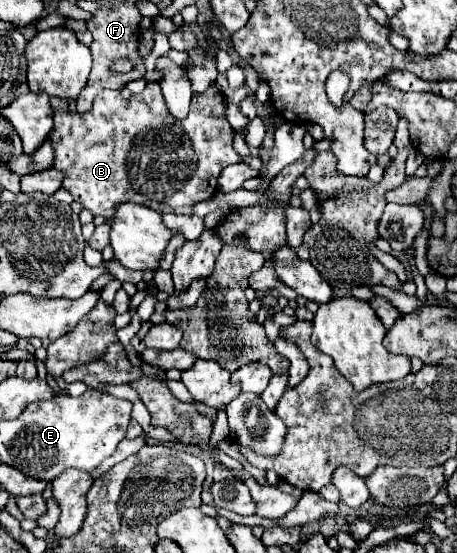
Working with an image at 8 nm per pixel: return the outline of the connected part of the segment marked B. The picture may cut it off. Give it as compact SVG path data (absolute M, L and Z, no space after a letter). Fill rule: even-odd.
M148 83L138 95L128 89L102 89L88 113L56 111L54 129L48 139L56 151L54 167L64 173L64 189L94 217L100 215L104 219L112 219L116 207L122 203L140 203L154 211L170 209L176 215L194 215L194 205L216 193L220 173L228 165L240 163L240 157L232 149L234 129L226 121L226 103L216 87L210 87L202 95L192 95L190 115L186 119L174 119L166 111L158 83Z

